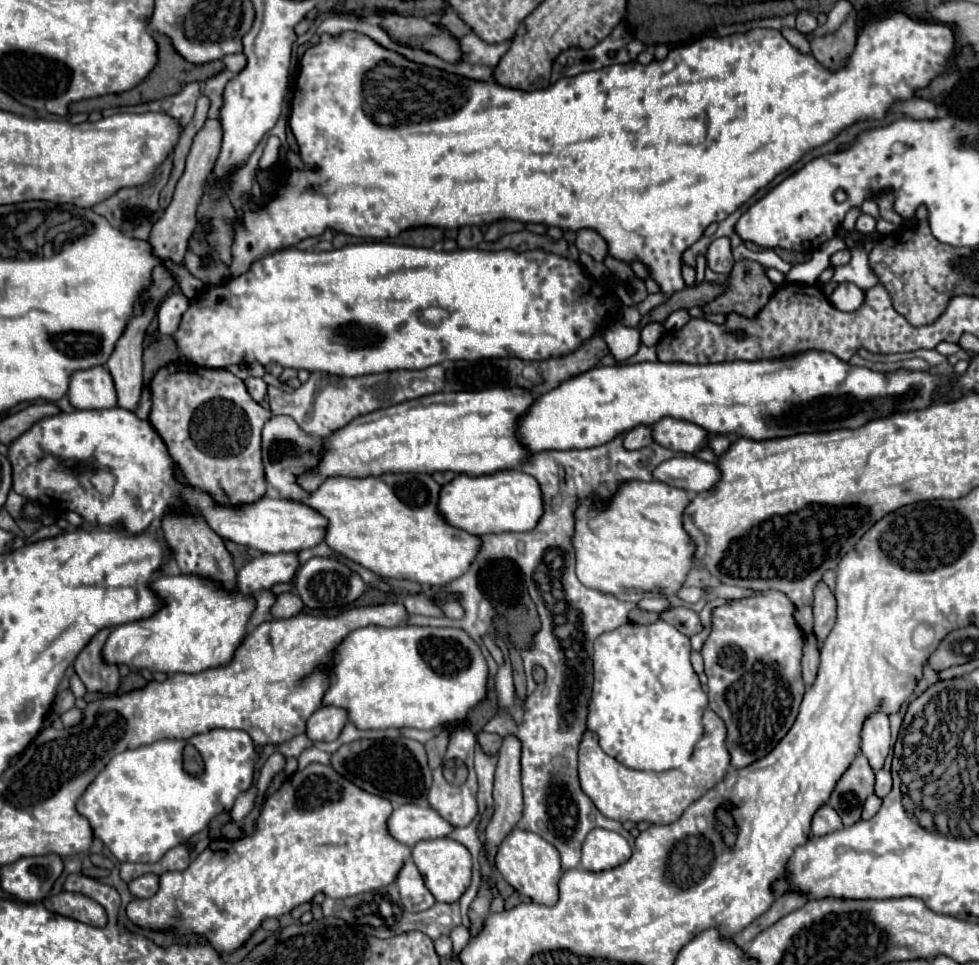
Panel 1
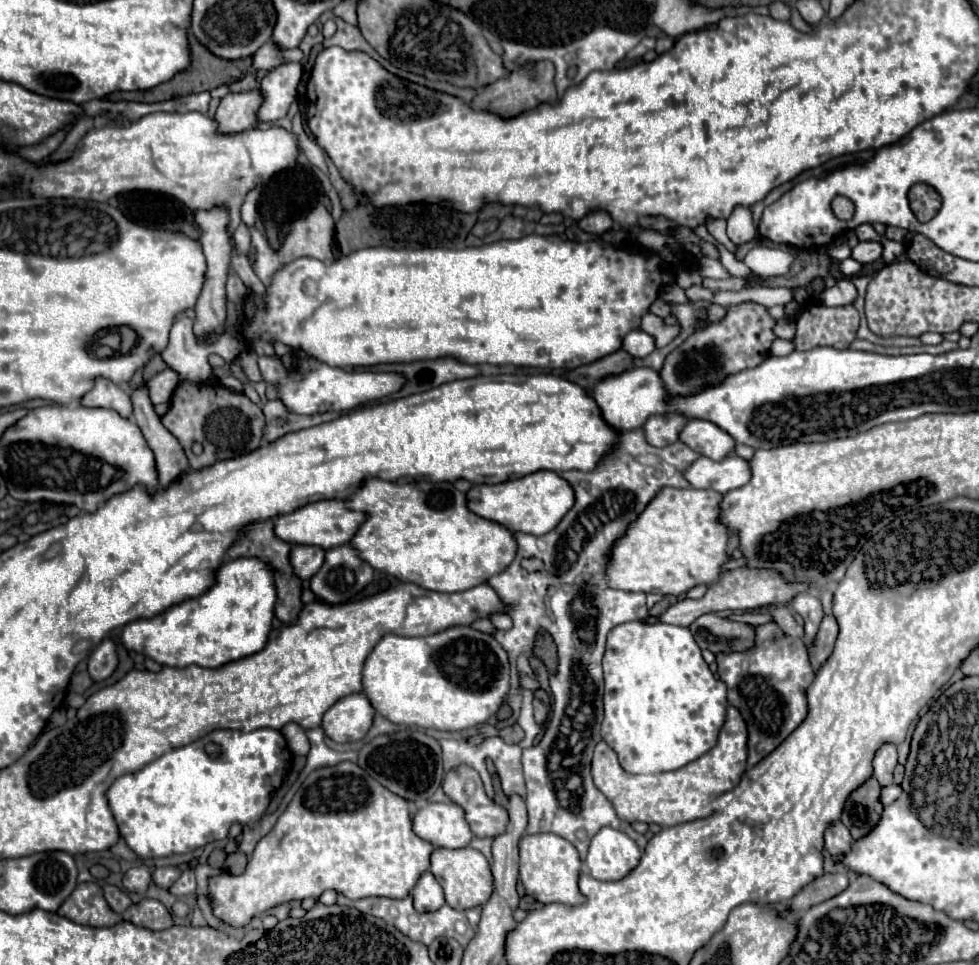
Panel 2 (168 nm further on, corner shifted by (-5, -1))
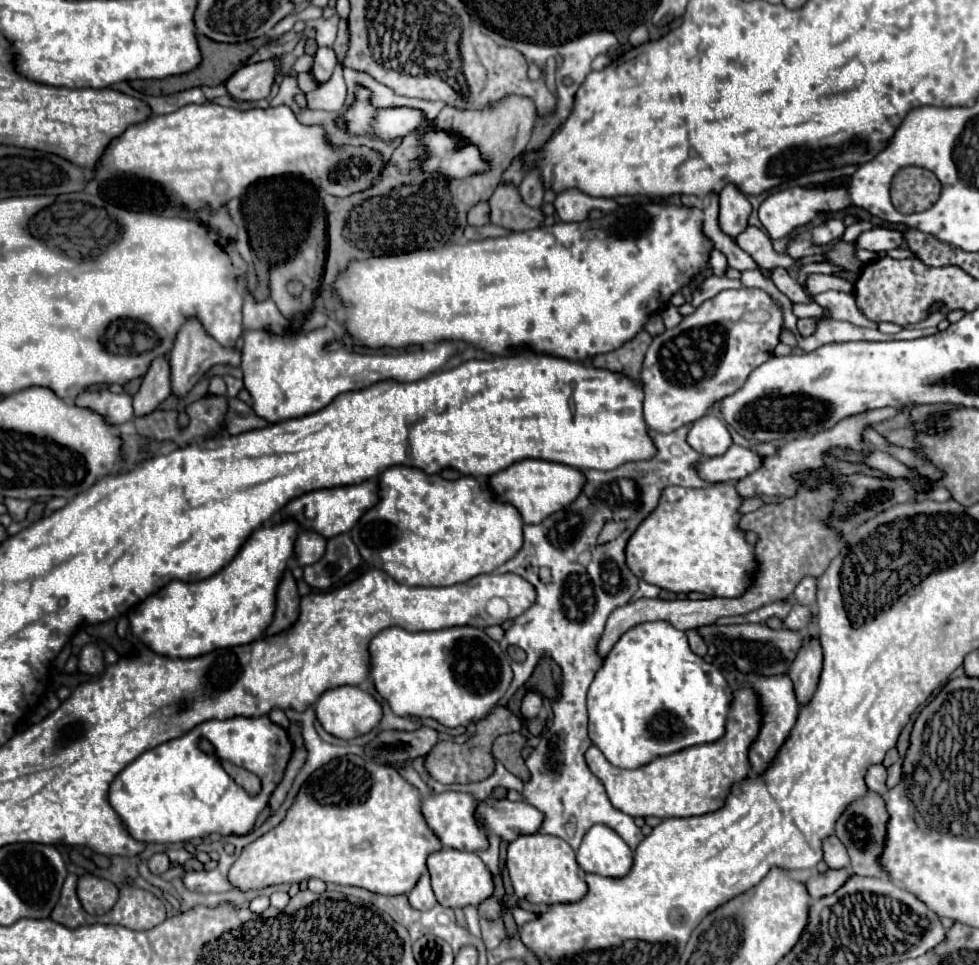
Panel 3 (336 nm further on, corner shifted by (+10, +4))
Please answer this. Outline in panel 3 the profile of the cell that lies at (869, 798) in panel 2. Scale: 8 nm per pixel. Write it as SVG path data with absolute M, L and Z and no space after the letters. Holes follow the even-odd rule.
M868 791L862 799L854 801L852 805L848 805L846 811L842 813L842 817L838 819L836 837L848 849L848 855L850 855L850 861L852 861L852 871L856 875L888 877L884 873L884 867L880 865L880 853L884 849L886 825L888 825L888 811L886 811L884 799L878 793L874 793L874 791Z

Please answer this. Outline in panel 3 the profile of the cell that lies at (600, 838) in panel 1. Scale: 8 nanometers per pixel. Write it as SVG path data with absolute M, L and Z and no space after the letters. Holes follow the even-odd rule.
M594 825L586 831L576 851L578 865L586 873L604 877L624 877L632 867L632 851L624 839L606 825Z

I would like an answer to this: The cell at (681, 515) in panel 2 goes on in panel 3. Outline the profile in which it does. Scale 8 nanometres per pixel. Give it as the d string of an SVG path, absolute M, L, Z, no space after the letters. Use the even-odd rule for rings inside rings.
M720 483L706 489L688 487L666 487L656 511L646 517L636 533L626 545L626 563L630 571L662 589L674 593L704 593L708 597L742 597L754 581L758 561L754 555L754 545L746 541L746 533L740 529L738 521L742 513L738 511L742 497L736 493L734 485Z

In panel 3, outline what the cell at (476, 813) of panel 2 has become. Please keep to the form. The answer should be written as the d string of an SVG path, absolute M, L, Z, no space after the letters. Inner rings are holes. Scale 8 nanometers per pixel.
M486 799L478 807L478 819L484 821L486 829L502 837L504 841L514 841L522 835L532 835L538 833L544 815L528 805L528 803L512 803L508 799L502 801L492 801Z

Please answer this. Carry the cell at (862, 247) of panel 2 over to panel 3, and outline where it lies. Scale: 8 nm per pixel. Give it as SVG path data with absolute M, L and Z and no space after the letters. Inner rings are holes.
M884 227L870 229L856 239L856 245L868 251L890 251L890 249L898 249L902 243L904 243L902 231L884 229Z

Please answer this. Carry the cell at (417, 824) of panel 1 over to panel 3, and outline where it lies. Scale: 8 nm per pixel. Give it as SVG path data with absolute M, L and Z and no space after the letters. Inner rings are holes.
M444 791L440 795L424 797L422 801L422 813L428 821L428 827L440 837L444 847L460 849L460 851L486 851L488 849L488 837L484 825L476 819L478 799L470 793L458 793L458 791Z

